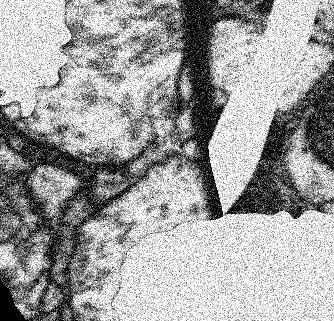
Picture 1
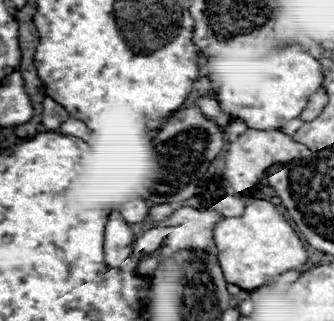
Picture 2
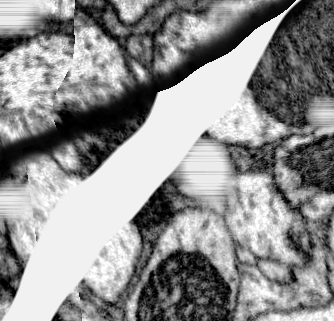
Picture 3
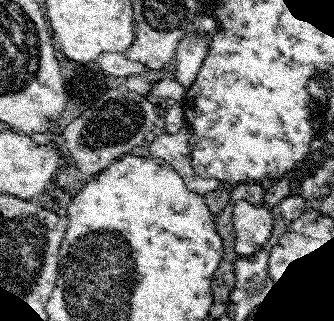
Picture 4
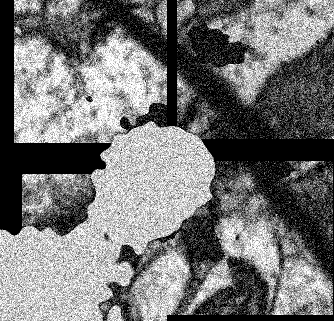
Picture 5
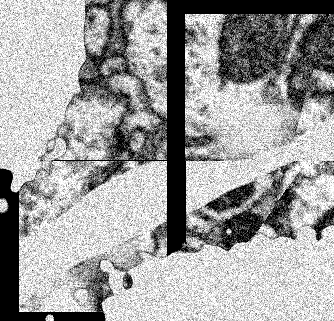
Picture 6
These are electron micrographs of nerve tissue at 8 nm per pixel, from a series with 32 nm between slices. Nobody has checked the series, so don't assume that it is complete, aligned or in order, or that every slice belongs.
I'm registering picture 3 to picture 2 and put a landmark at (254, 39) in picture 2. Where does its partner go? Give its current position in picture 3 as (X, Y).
(301, 179)

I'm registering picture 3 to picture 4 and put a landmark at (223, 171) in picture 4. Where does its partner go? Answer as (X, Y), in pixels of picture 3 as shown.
(113, 59)

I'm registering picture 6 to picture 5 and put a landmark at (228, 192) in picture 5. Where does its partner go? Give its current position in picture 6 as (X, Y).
(260, 206)

